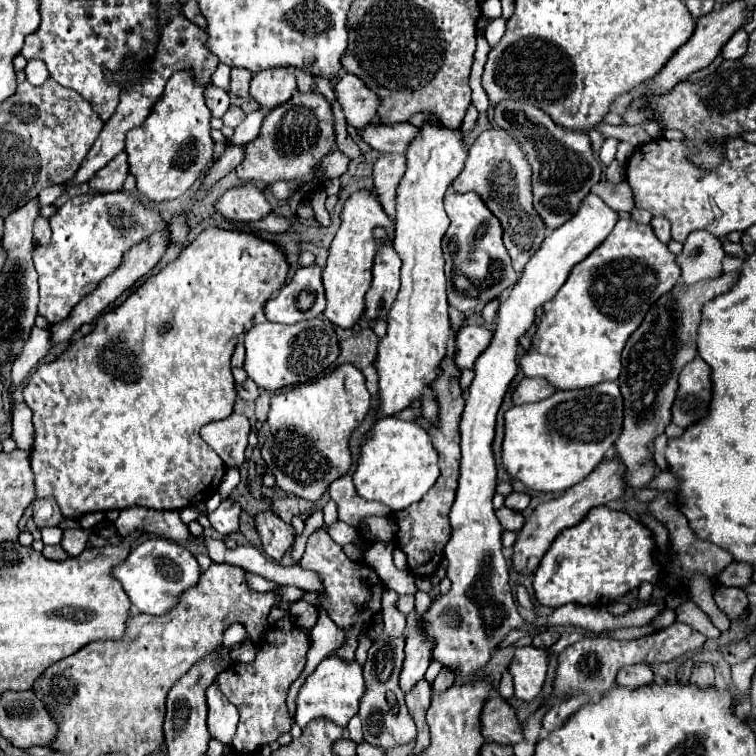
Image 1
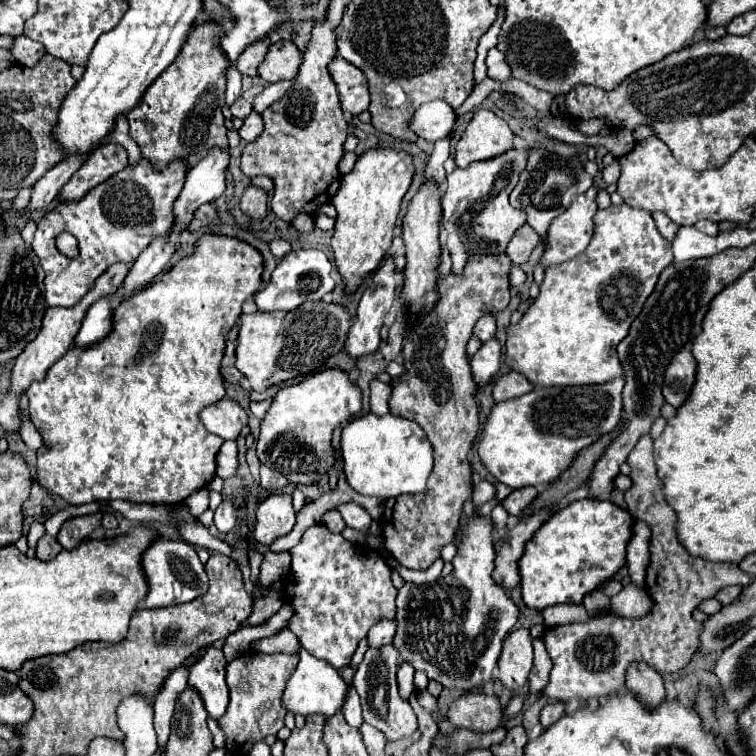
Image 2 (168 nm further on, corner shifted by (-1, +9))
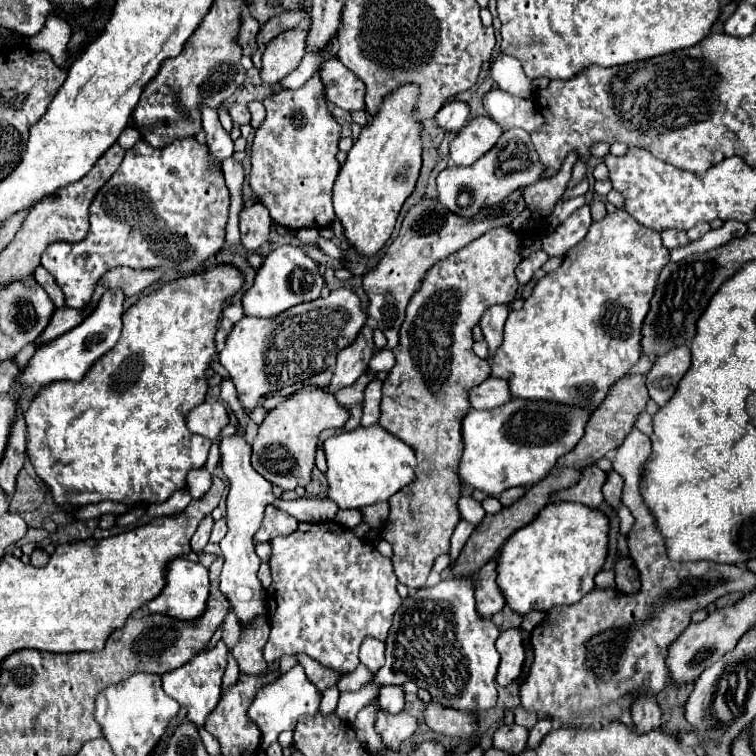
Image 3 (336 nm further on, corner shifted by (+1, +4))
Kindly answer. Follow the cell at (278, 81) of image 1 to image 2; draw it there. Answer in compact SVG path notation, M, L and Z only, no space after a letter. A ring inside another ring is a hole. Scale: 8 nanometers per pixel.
M279 40L277 44L271 44L263 64L259 66L259 76L263 82L281 82L281 80L293 80L301 66L301 52L293 42Z

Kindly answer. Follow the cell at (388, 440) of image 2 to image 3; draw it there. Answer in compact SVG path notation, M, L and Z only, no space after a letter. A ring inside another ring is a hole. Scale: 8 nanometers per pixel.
M381 425L357 427L353 431L323 441L327 457L327 497L339 509L361 509L379 501L387 501L401 487L415 481L415 453L401 439L393 437Z

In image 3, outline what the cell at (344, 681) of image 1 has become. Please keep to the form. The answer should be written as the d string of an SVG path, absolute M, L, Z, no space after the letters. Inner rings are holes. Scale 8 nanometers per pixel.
M293 667L291 671L279 675L279 679L275 679L273 683L269 683L257 691L253 703L247 709L247 715L253 723L259 723L261 743L263 743L263 747L267 747L273 741L277 741L279 733L288 730L293 731L297 721L303 715L317 715L319 713L319 701L321 701L321 693L317 691L317 687L313 683L309 683L303 667Z

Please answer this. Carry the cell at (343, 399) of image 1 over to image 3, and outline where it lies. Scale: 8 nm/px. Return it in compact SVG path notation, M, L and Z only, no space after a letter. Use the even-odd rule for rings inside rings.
M305 385L301 391L291 395L285 403L271 409L265 421L259 425L259 433L253 441L253 469L261 473L271 485L283 491L311 483L311 471L315 467L315 451L319 433L333 427L343 427L349 419L333 395L323 393L319 387Z

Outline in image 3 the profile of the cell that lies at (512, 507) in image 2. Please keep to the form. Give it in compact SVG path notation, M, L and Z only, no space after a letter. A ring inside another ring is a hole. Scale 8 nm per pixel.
M521 487L521 489L507 489L505 493L499 495L499 501L507 507L507 505L513 505L515 501L519 501L523 495L525 495L525 487Z

